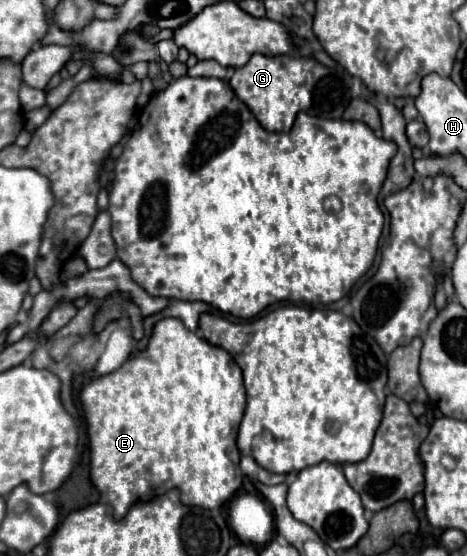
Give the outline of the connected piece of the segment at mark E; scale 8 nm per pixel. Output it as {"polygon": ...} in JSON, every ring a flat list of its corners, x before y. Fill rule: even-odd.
{"polygon":[[163,318,153,326,153,334,149,338,149,344,145,350,131,356,119,370,103,374,93,378,83,390,79,392,79,400,83,404,85,420,87,420,87,434,89,434,89,448,91,448,91,480,100,493,100,501,109,504,113,509,113,518,121,520,129,506,137,500,147,500,153,496,159,496,171,488,179,488,181,502,187,506,201,506,201,508,219,508,223,502,227,502,237,488,241,486,241,470,239,470,239,450,235,444,237,430,245,412,245,386,241,368,235,364,231,354,219,346,211,346,207,340,199,338,195,332,187,330,179,318]]}

